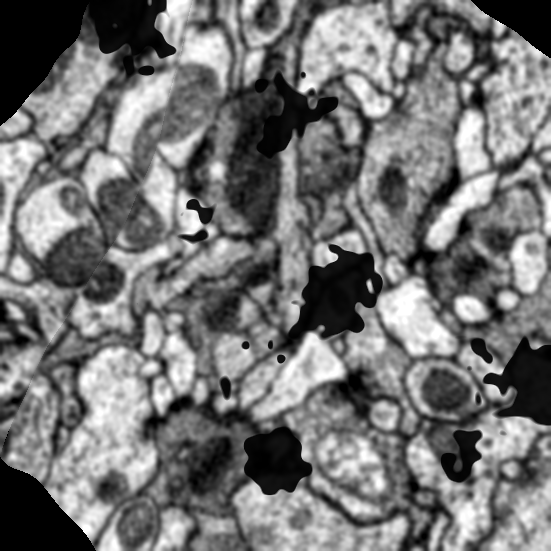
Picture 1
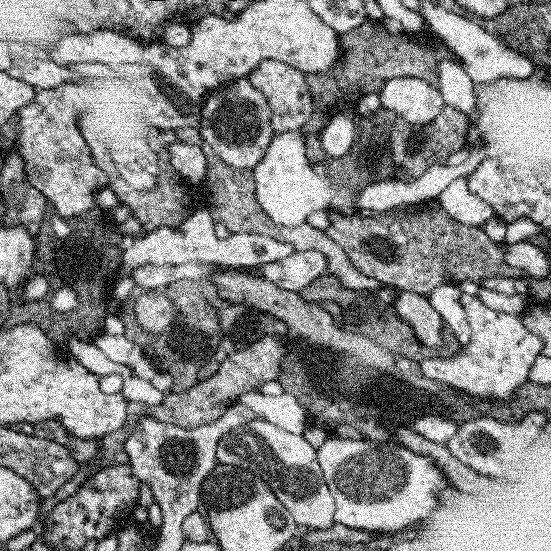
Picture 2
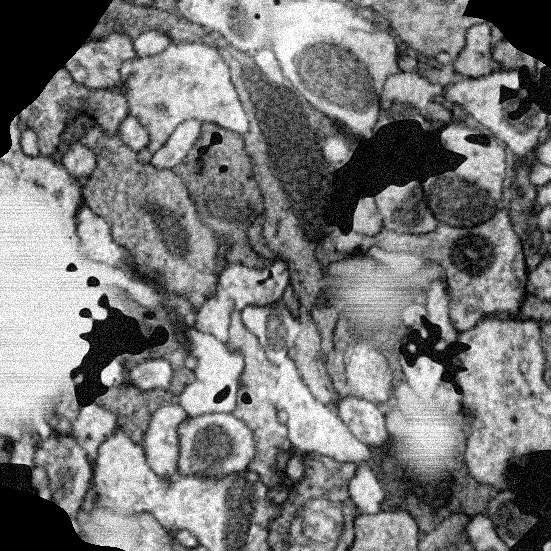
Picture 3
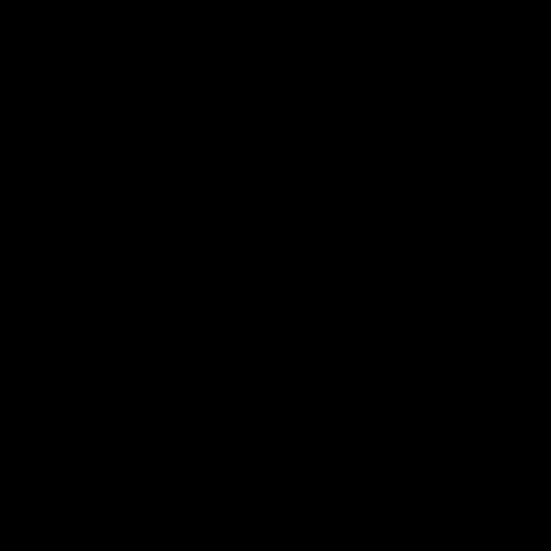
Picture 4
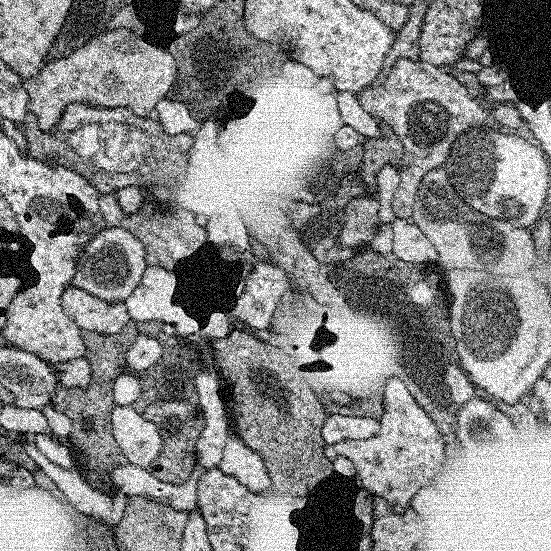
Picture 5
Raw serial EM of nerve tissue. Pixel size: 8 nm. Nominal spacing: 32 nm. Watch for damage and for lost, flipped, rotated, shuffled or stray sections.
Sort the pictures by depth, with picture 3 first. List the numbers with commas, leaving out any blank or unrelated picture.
3, 5, 1, 2

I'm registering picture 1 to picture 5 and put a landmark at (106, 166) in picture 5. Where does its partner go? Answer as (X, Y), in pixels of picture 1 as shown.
(378, 456)

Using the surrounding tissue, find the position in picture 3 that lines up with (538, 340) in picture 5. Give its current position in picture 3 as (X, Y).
(339, 23)

